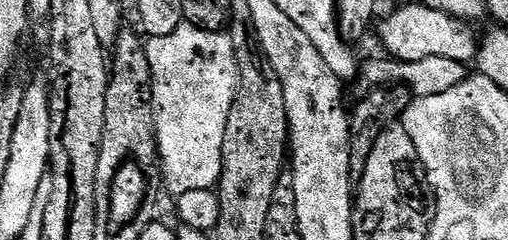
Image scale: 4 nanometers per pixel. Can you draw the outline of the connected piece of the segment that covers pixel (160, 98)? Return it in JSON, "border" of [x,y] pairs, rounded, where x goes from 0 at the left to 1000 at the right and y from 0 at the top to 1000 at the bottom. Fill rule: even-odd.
{"border":[[[360,100],[335,146],[291,154],[291,242],[299,300],[299,450],[307,475],[307,617],[319,675],[319,754],[339,813],[417,788],[437,729],[437,579],[445,496],[472,375],[472,300],[461,179],[447,133],[415,138],[388,104]]]}

